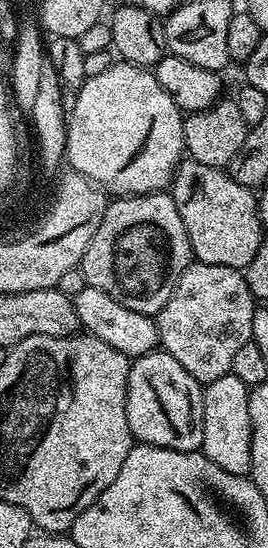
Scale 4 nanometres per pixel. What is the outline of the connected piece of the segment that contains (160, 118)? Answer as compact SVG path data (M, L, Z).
M116 61L108 69L104 69L104 73L92 77L84 81L84 85L78 91L76 97L76 109L68 117L66 125L66 157L65 162L71 163L73 170L81 175L84 179L89 179L91 183L102 188L103 191L114 197L123 195L151 195L153 191L165 192L167 188L173 184L175 174L178 170L178 164L183 162L184 148L182 145L182 120L183 112L179 111L176 101L172 101L172 97L168 97L168 93L164 93L164 89L160 89L160 85L156 81L153 70L144 67L135 67L132 63L125 61Z

